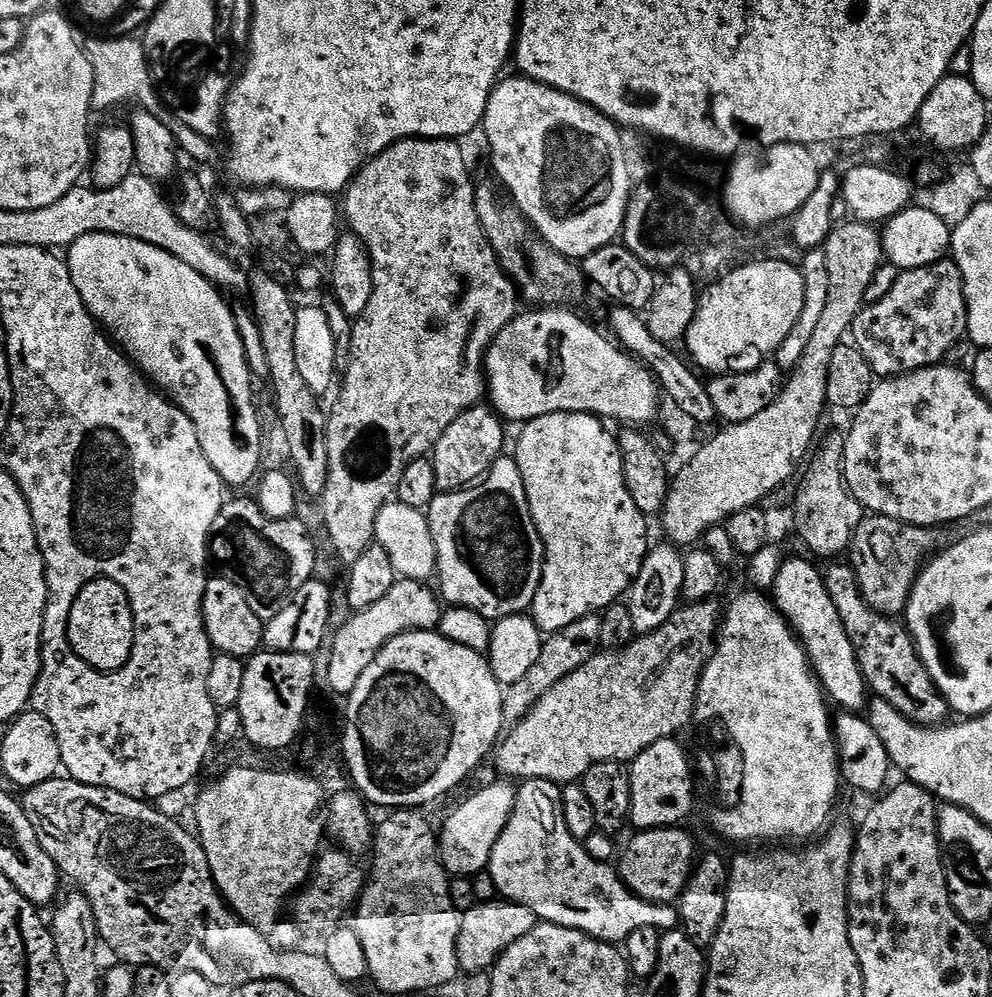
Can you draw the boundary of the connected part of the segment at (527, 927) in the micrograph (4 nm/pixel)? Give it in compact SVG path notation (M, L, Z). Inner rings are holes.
M495 898L476 903L461 915L457 954L461 969L465 973L482 972L492 966L507 953L509 946L520 941L526 934L536 928L540 919L529 907L515 904L513 900Z

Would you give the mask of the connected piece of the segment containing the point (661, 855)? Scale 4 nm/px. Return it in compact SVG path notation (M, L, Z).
M678 826L639 831L625 850L618 871L636 896L652 904L675 903L688 884L698 858L693 838Z

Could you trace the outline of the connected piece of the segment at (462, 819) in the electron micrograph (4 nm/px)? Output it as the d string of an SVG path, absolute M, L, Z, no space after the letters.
M496 778L493 784L480 788L469 800L464 800L448 816L448 821L438 832L440 858L445 869L453 877L475 877L475 872L483 873L490 862L490 854L494 850L494 842L506 830L510 814L514 810L514 802L518 788L511 779Z

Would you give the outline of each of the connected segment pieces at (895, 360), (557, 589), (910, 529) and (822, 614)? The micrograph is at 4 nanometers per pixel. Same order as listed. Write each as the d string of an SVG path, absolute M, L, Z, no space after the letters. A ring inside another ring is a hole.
M945 258L928 267L901 273L886 297L865 305L857 313L850 334L853 345L869 362L873 375L891 378L943 363L947 357L945 355L960 338L962 340L967 335L967 331L968 307L965 305L964 279L955 261Z
M555 412L527 421L520 432L514 459L522 470L537 534L544 545L544 573L530 615L541 633L551 634L584 616L603 613L631 588L648 555L649 521L634 506L624 480L624 459L617 437L599 416L590 412Z
M872 514L864 518L852 535L850 565L856 572L857 586L865 602L884 616L896 618L907 613L908 599L912 597L920 569L948 547L948 532L949 529L944 526L923 528L889 516Z
M785 559L778 570L774 603L804 645L812 671L831 703L841 704L839 707L845 712L863 713L870 703L870 689L850 642L850 635L825 584L825 573L808 560Z

